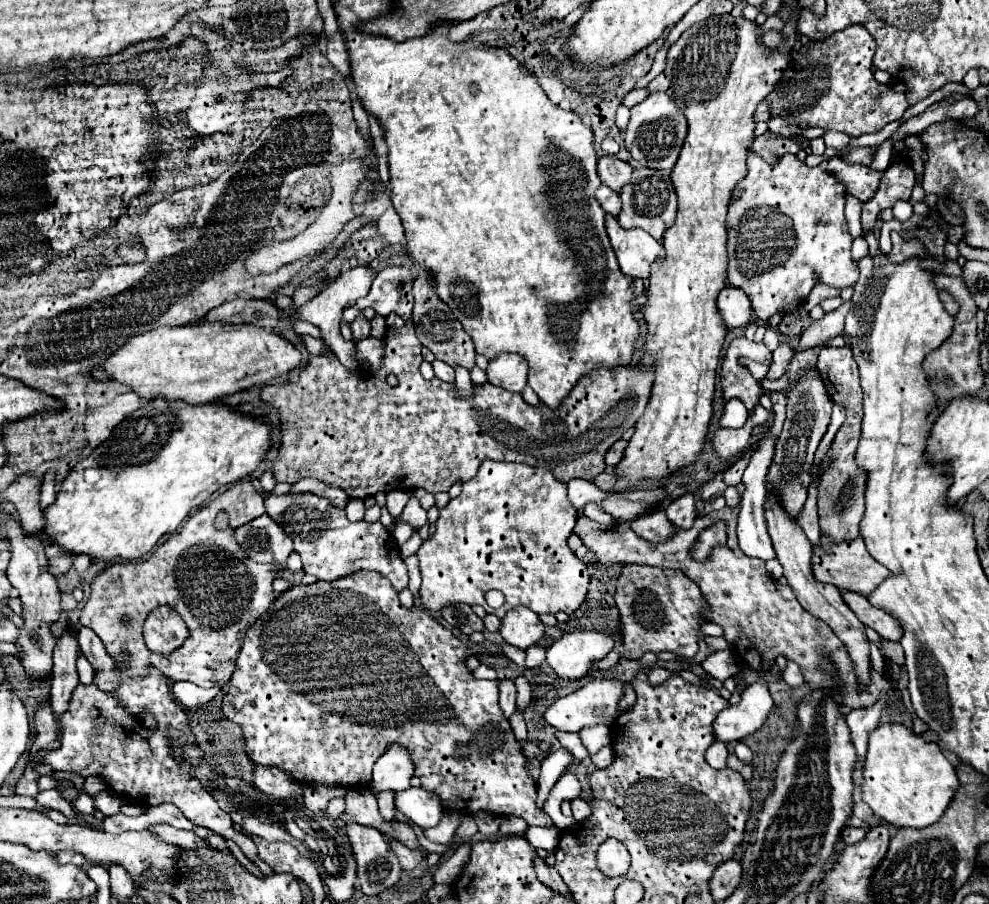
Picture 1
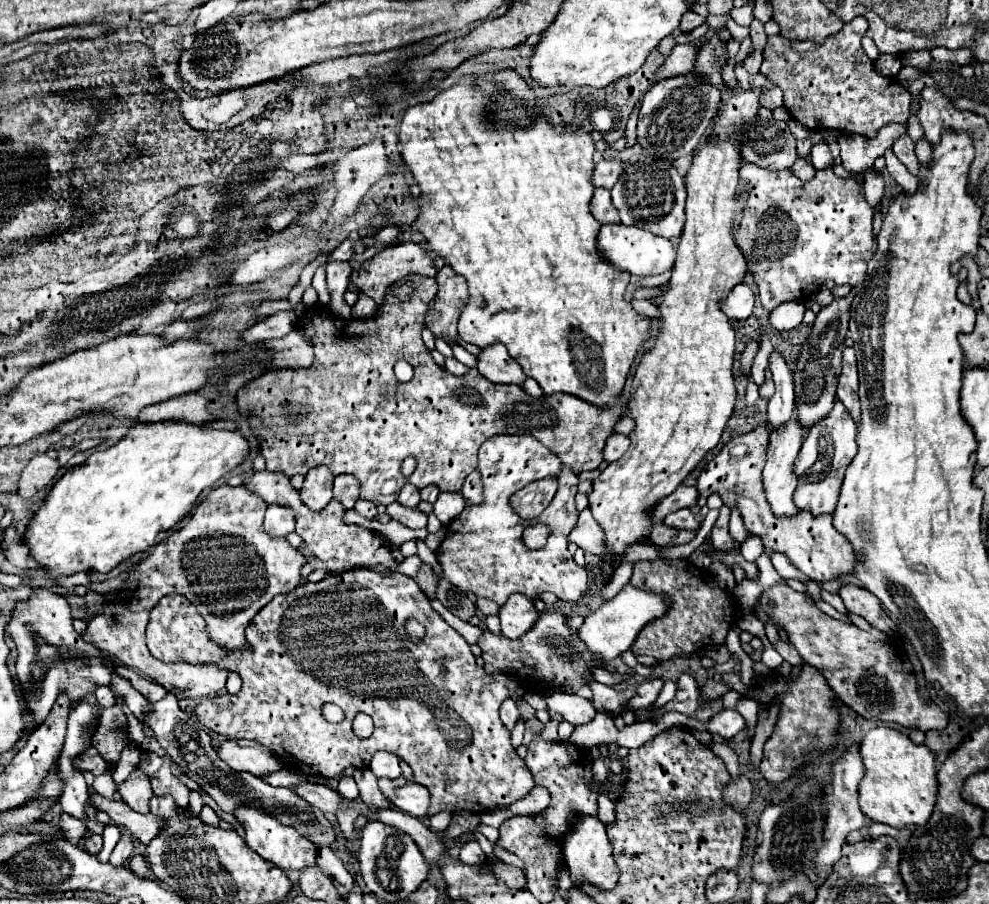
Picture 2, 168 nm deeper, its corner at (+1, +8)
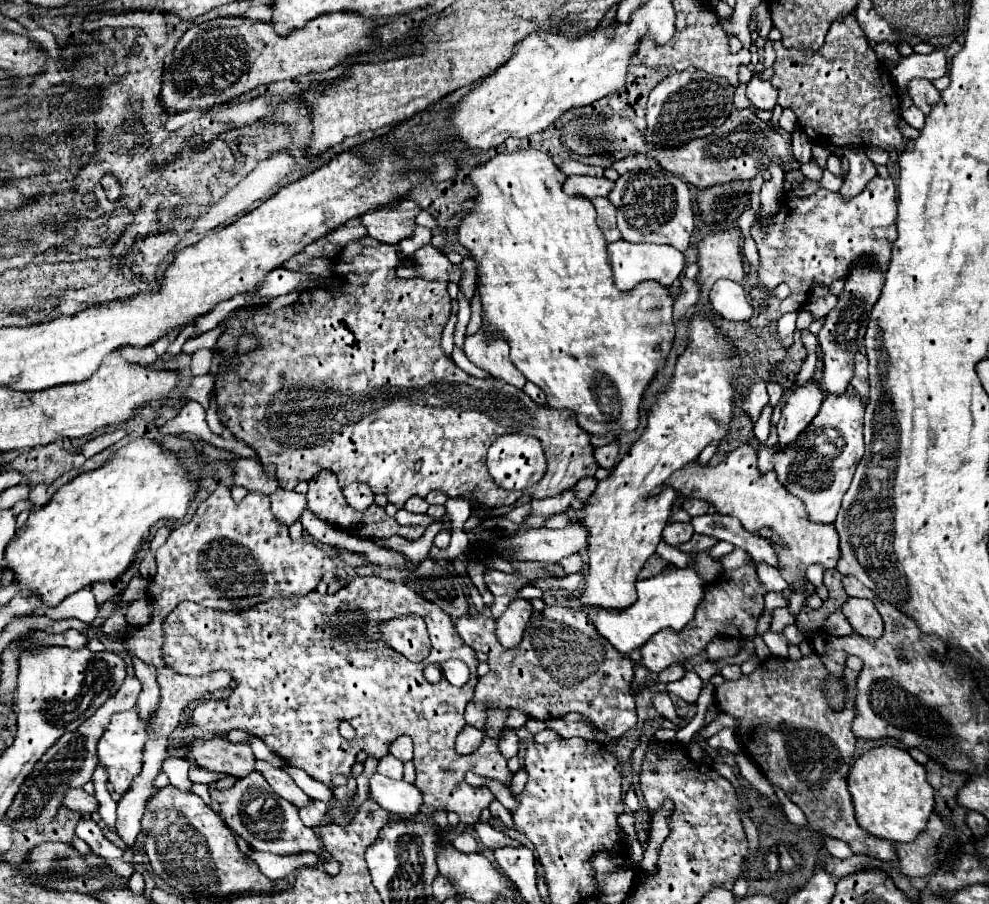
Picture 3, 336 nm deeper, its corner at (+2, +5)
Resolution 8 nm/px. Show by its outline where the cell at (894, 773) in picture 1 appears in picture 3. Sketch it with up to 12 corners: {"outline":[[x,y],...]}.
{"outline":[[879,746],[849,772],[857,824],[913,842],[933,812],[925,768]]}

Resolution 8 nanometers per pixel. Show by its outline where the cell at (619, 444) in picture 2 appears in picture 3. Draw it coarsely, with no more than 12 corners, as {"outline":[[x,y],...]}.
{"outline":[[619,444],[595,448],[595,460],[601,468],[611,470],[619,458]]}

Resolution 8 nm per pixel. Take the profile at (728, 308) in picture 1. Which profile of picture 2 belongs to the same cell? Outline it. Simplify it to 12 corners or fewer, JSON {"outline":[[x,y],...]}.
{"outline":[[746,283],[730,289],[720,307],[730,319],[748,319],[754,293]]}

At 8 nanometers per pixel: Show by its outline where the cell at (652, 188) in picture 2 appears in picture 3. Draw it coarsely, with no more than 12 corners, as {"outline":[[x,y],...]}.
{"outline":[[667,170],[619,176],[607,196],[633,244],[685,252],[689,186]]}

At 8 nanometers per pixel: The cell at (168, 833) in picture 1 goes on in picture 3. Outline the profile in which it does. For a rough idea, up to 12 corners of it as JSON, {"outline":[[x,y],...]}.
{"outline":[[83,788],[69,790],[61,804],[65,808],[93,814],[99,810],[95,796]]}

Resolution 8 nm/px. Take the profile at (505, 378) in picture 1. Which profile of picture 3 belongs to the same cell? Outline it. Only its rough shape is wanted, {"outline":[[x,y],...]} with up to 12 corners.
{"outline":[[483,330],[465,338],[473,364],[515,388],[527,380],[509,360],[509,344]]}

